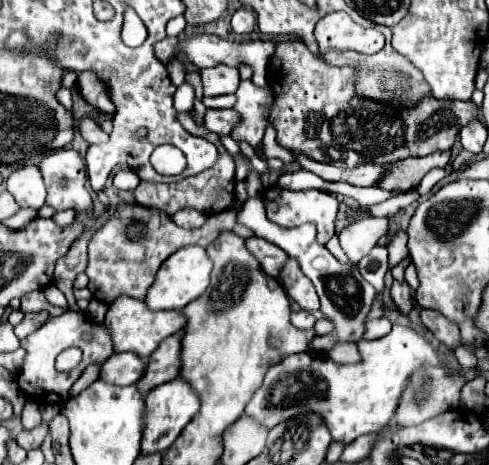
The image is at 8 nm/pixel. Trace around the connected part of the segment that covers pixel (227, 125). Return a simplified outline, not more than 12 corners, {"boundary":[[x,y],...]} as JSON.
{"boundary":[[207,110],[205,128],[229,134],[237,122],[235,110]]}

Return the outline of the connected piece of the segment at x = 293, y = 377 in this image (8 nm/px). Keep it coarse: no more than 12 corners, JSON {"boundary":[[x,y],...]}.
{"boundary":[[413,328],[271,366],[245,414],[319,412],[343,444],[385,428],[415,370],[441,366]]}

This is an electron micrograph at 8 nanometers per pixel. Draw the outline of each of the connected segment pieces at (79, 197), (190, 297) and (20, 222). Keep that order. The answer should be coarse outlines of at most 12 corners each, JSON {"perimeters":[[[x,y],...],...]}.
{"perimeters":[[[75,150],[43,158],[49,206],[91,208],[85,162]],[[185,246],[161,264],[145,304],[183,310],[207,290],[213,262]],[[19,210],[3,224],[23,228],[37,216],[35,210]]]}

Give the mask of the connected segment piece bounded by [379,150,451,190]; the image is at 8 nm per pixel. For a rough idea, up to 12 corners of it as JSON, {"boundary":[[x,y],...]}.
{"boundary":[[449,150],[407,158],[381,180],[385,190],[415,188],[435,166],[445,168]]}

